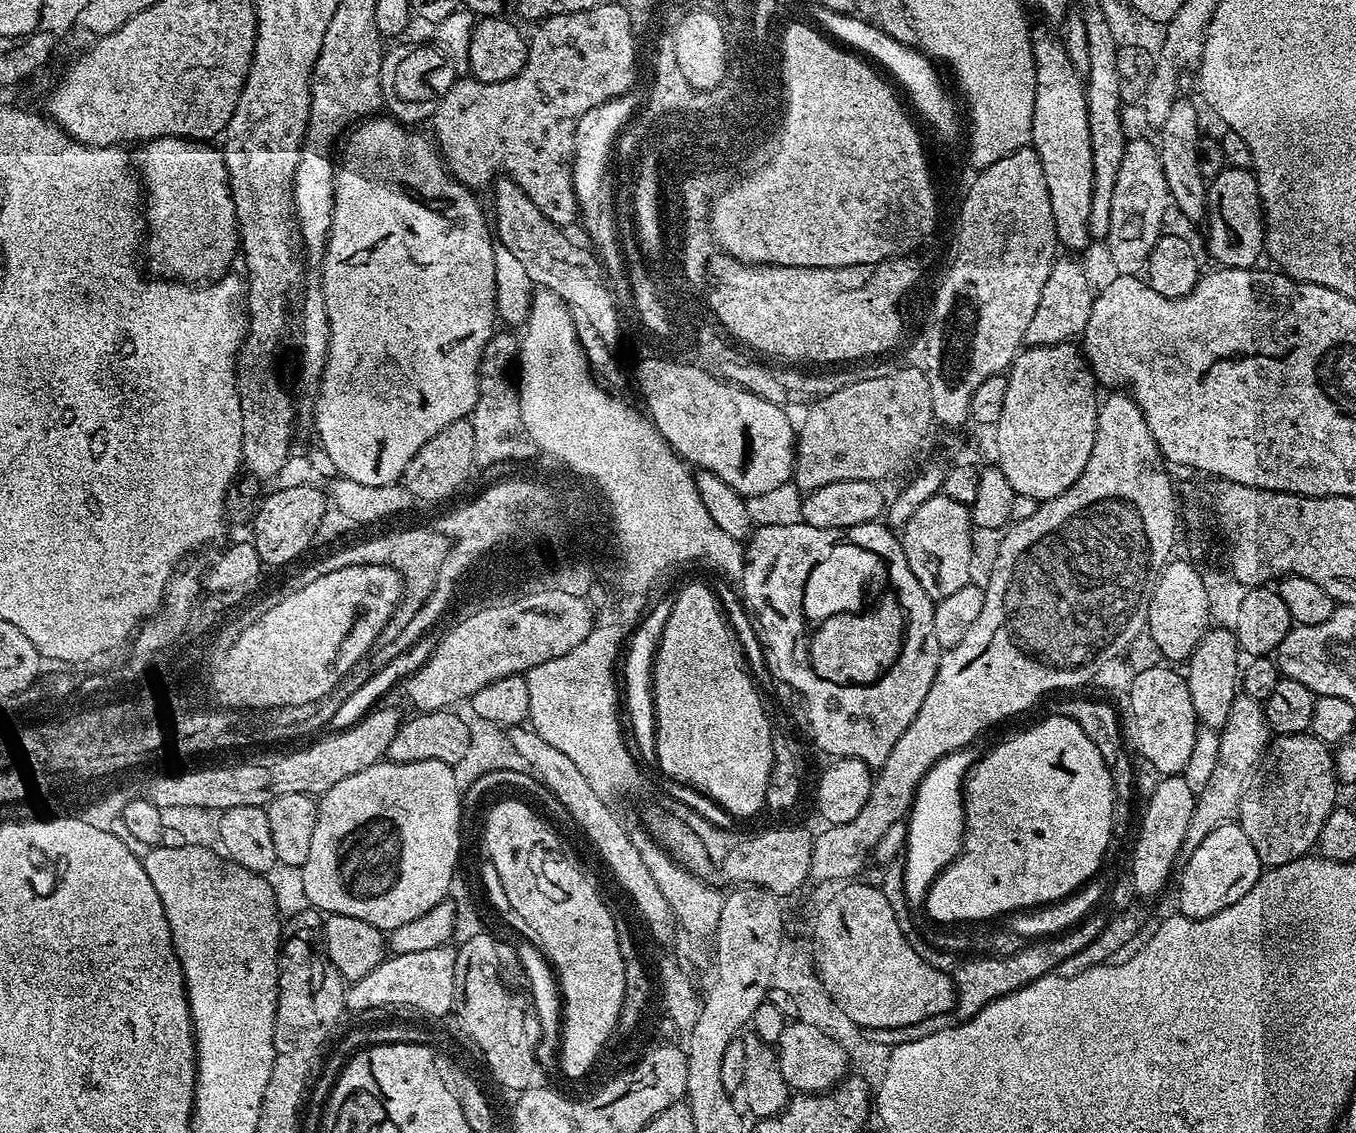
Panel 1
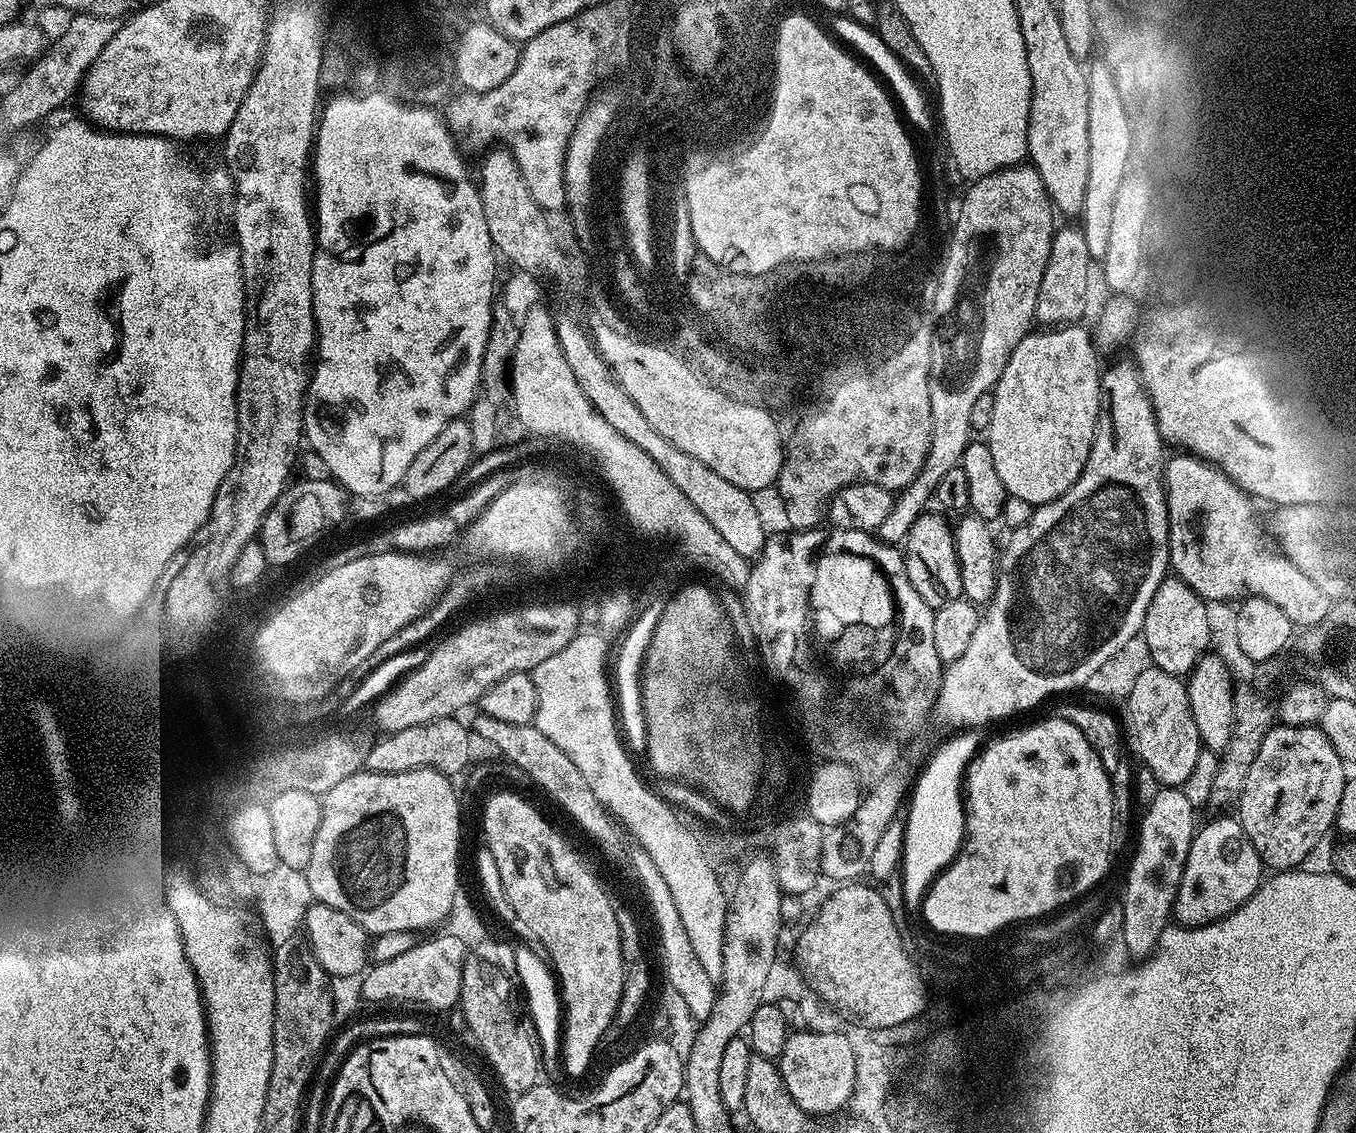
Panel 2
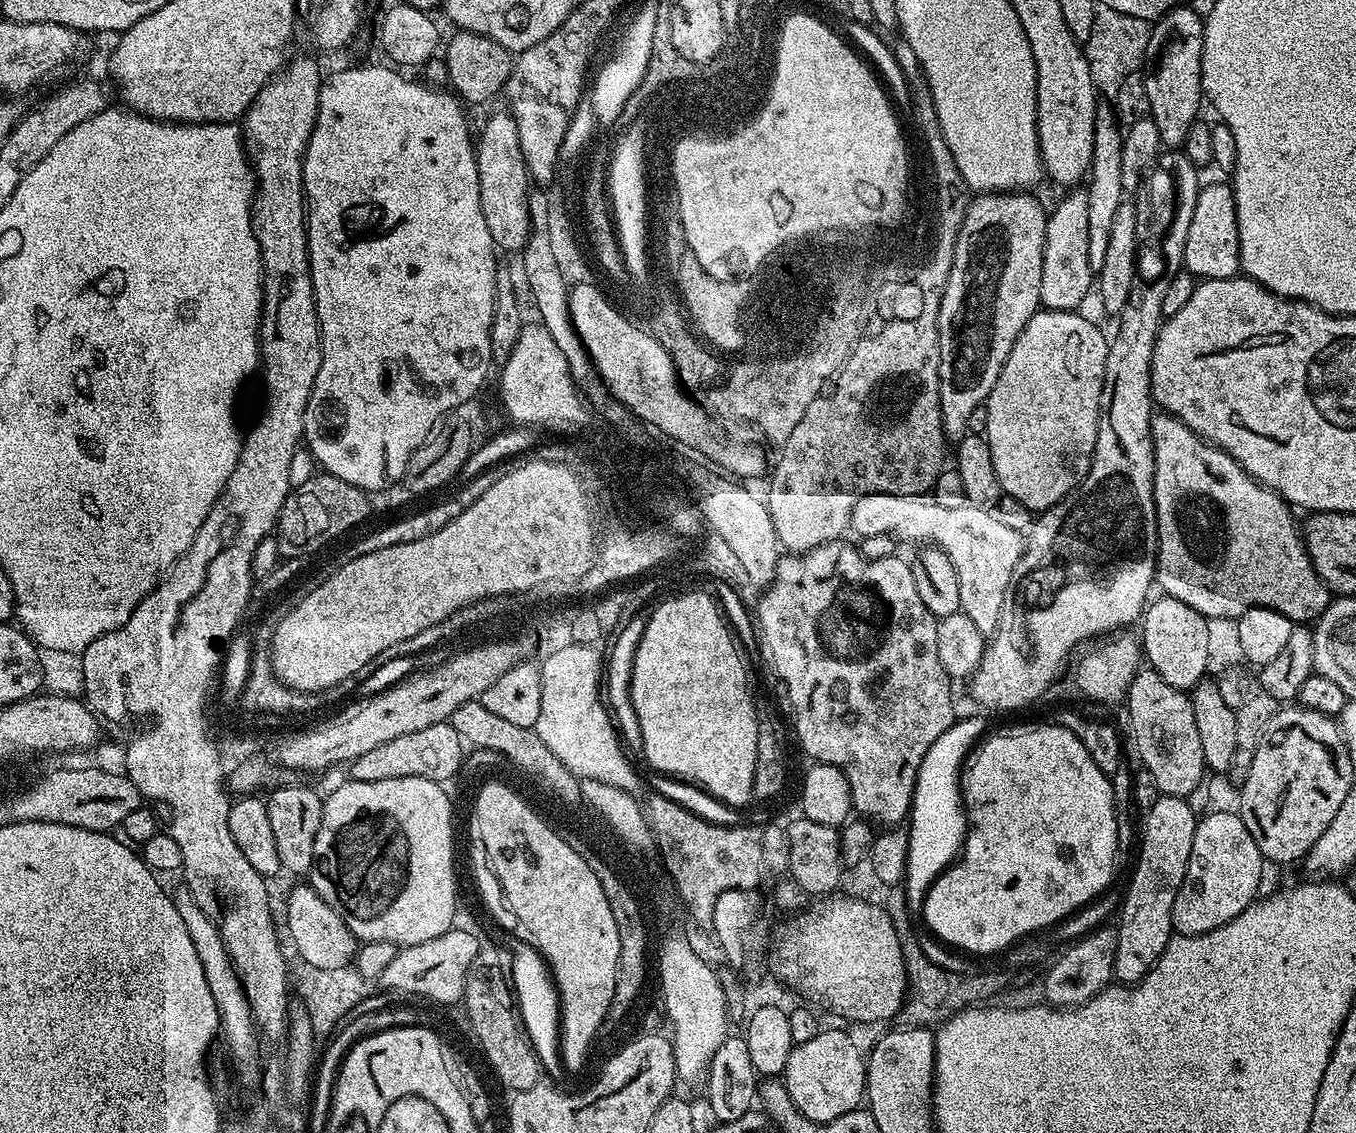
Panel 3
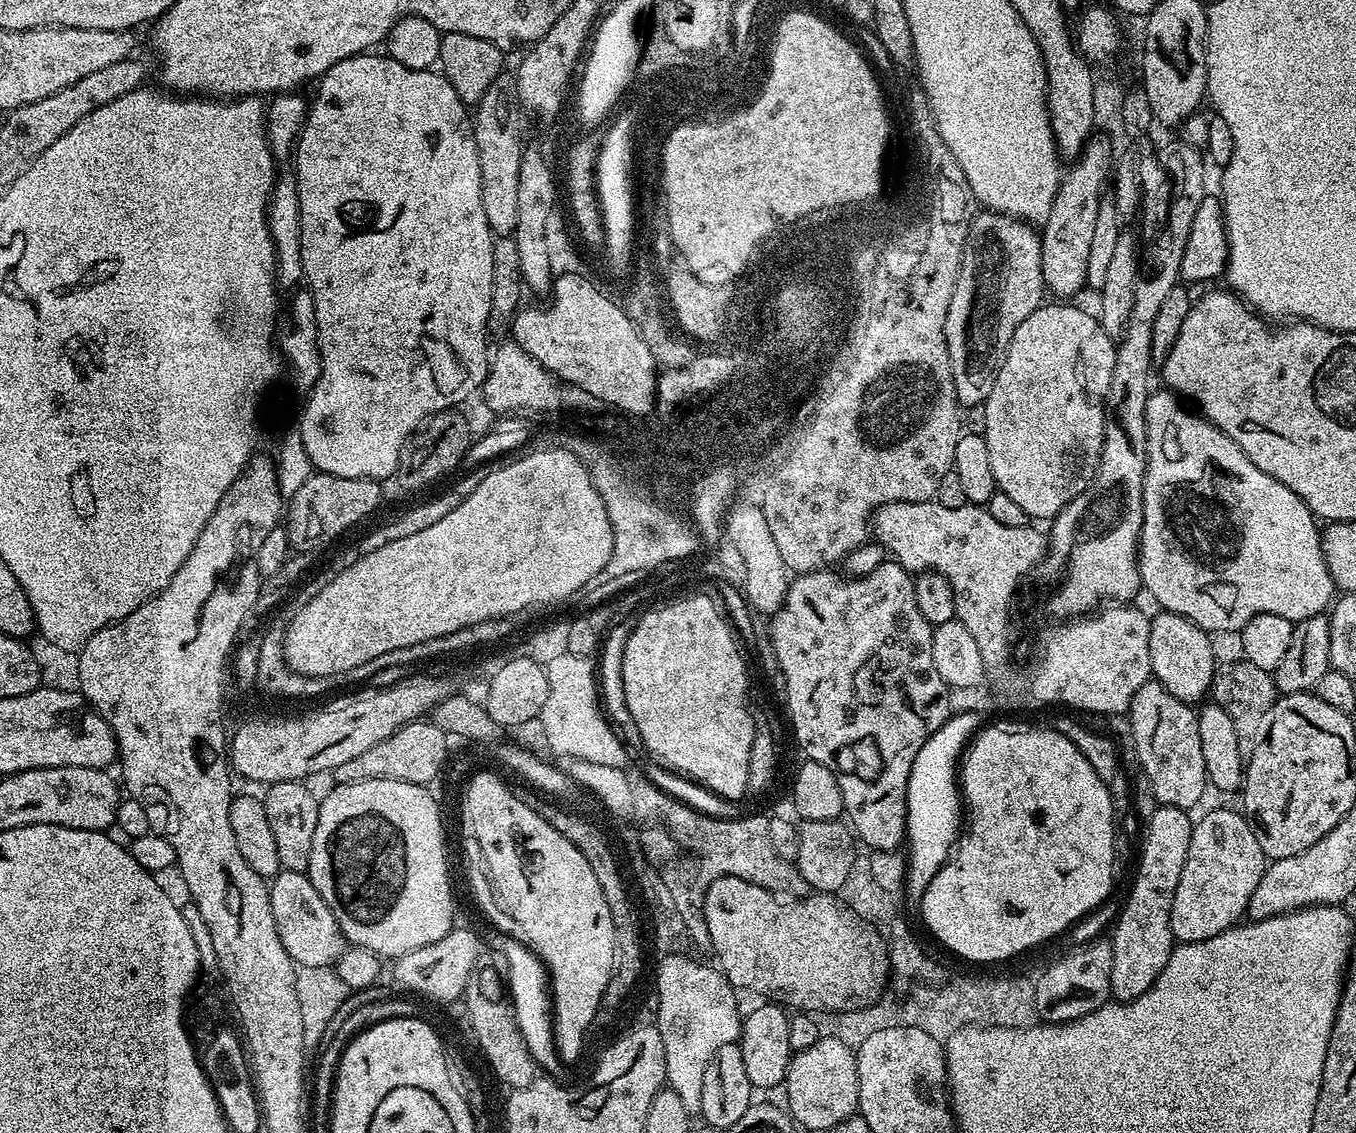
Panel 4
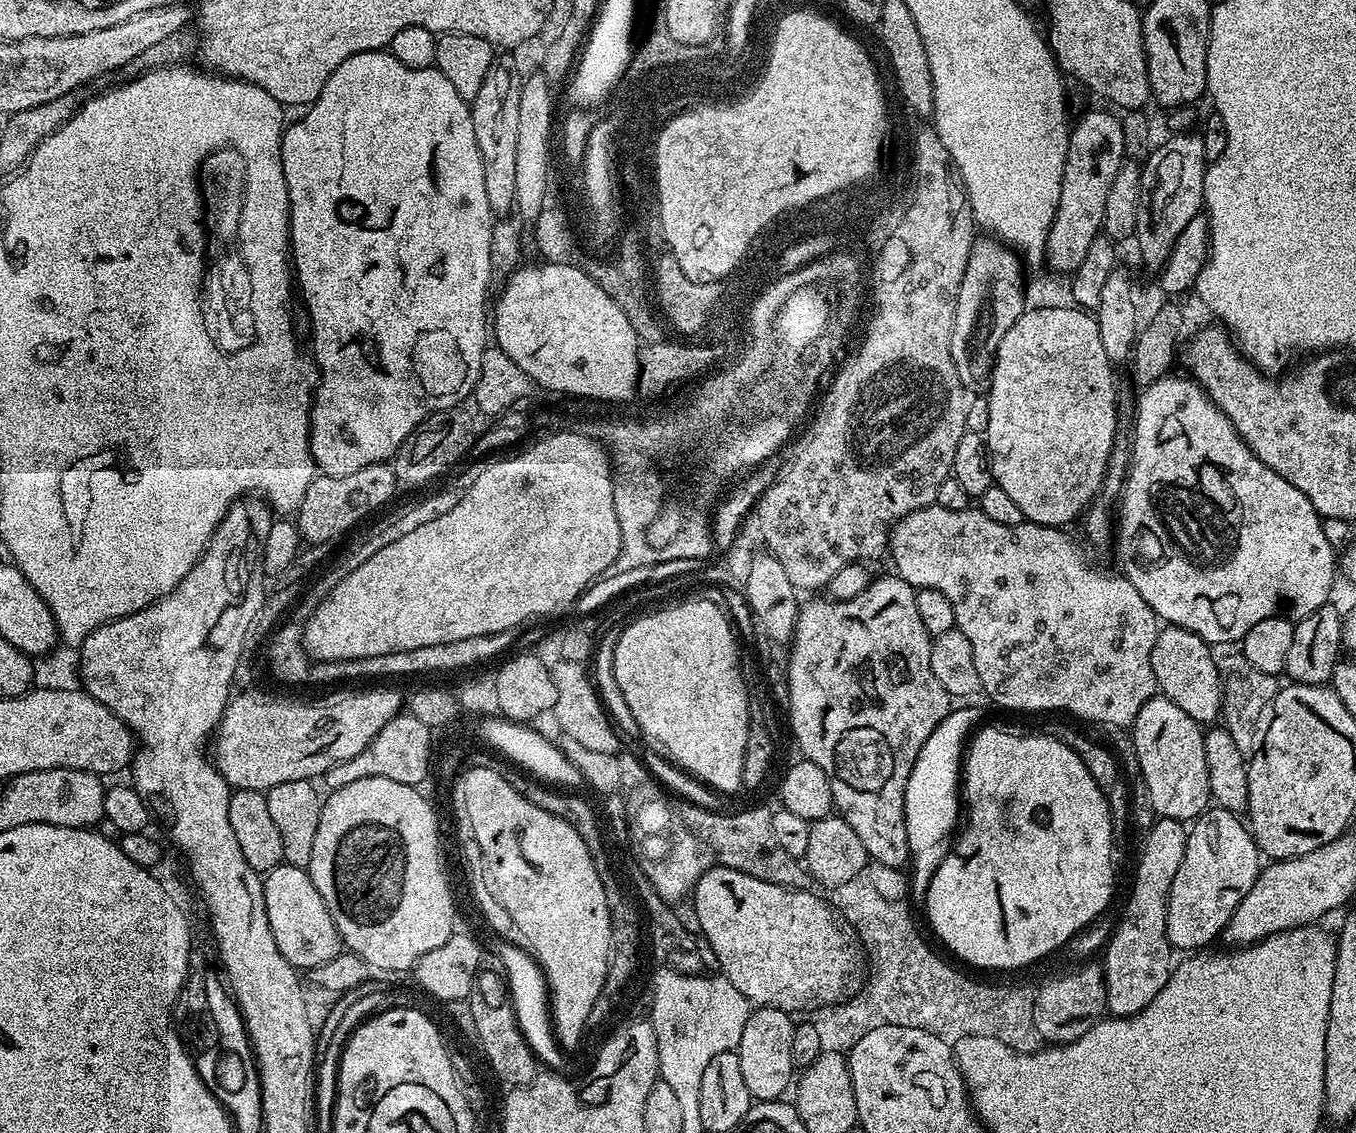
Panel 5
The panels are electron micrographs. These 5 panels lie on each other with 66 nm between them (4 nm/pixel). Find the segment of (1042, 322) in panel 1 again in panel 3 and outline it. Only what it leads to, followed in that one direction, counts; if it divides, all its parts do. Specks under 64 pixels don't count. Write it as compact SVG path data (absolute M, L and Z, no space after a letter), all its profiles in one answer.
M1068 190L1056 204L1056 209L1047 213L1048 225L1045 232L1045 250L1042 254L1042 290L1041 305L1050 312L1075 312L1080 303L1088 296L1088 291L1094 288L1094 273L1090 266L1090 221L1088 213L1090 202L1087 191Z

